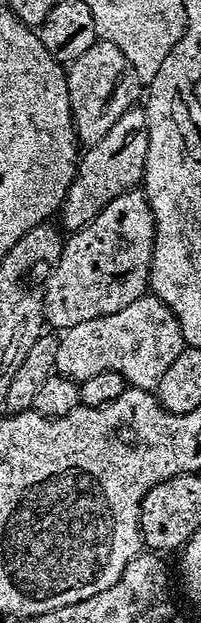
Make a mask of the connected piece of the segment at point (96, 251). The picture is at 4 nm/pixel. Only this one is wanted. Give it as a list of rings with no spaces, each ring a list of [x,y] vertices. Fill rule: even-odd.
[[[131,190],[112,198],[92,222],[88,222],[77,232],[65,237],[62,253],[51,267],[50,277],[46,280],[46,293],[42,299],[42,314],[47,325],[57,330],[80,326],[80,322],[92,322],[92,318],[104,318],[132,306],[142,296],[147,295],[150,258],[154,253],[153,216],[141,191]]]

